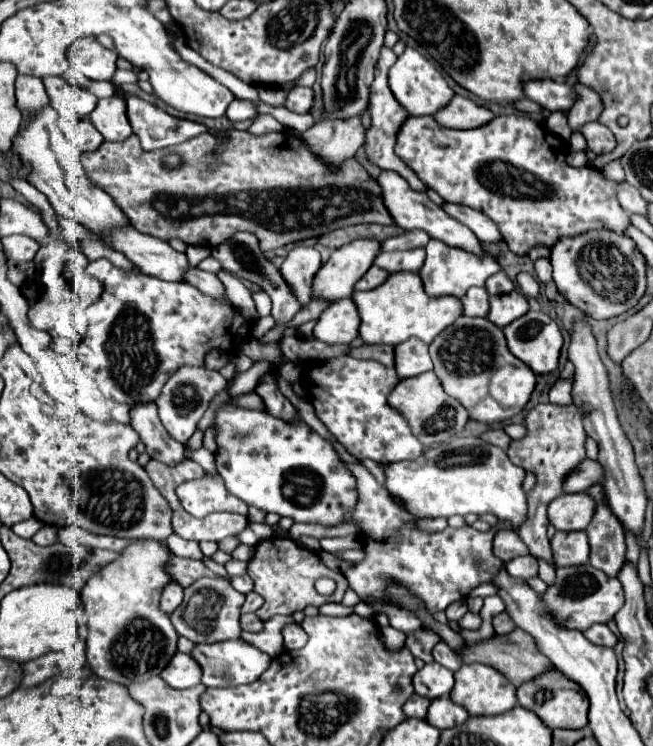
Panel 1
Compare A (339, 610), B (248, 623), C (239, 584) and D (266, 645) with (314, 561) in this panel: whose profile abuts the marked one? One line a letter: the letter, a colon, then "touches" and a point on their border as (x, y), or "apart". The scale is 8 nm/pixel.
A: touches (330, 602)
B: touches (258, 617)
C: touches (251, 580)
D: touches (277, 615)

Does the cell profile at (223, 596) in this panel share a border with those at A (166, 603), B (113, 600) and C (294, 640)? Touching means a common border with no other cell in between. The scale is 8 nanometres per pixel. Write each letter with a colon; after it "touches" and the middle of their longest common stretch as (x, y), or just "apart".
A: touches (179, 603)
B: touches (173, 625)
C: apart

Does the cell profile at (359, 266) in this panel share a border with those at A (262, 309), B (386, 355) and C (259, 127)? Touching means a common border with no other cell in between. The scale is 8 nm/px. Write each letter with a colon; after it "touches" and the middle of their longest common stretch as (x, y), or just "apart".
A: apart
B: apart
C: apart

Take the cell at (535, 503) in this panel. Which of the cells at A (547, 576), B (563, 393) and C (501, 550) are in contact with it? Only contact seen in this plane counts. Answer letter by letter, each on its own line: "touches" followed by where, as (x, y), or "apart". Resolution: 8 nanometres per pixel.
A: touches (545, 559)
B: touches (558, 405)
C: touches (523, 541)

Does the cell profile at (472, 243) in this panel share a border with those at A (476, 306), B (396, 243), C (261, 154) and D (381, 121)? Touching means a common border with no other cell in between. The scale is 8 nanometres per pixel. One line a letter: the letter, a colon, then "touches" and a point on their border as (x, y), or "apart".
A: apart
B: touches (420, 229)
C: touches (383, 203)
D: touches (404, 179)

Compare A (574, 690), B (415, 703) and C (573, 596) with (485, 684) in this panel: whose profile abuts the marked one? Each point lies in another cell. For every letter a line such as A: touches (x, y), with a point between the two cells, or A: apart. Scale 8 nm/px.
A: touches (516, 695)
B: apart
C: apart

